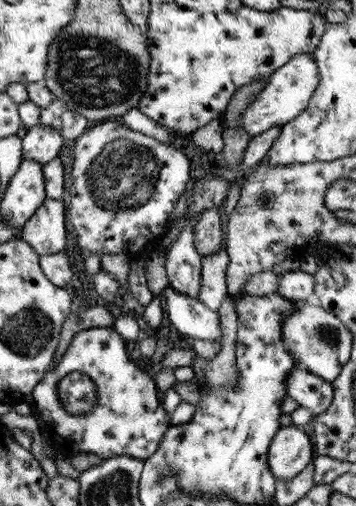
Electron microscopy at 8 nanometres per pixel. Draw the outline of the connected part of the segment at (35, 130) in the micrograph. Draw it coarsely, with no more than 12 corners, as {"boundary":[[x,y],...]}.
{"boundary":[[39,123],[21,139],[22,157],[44,165],[58,157],[63,140]]}

